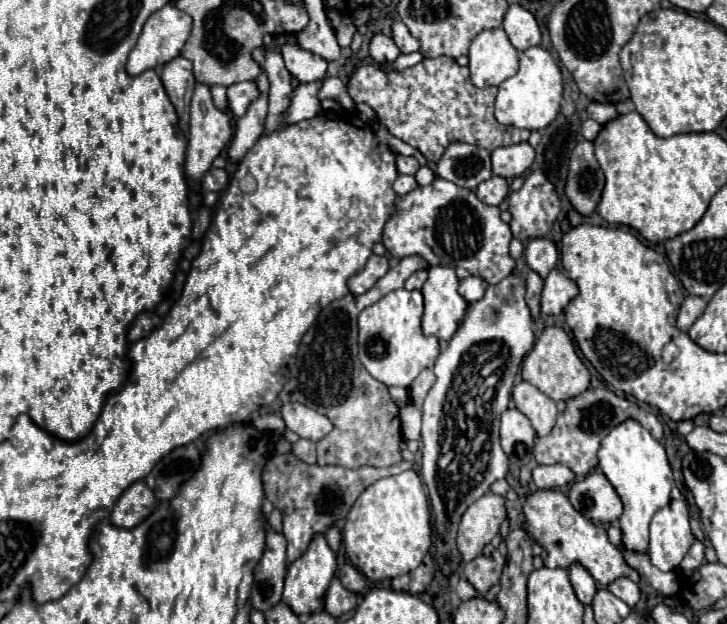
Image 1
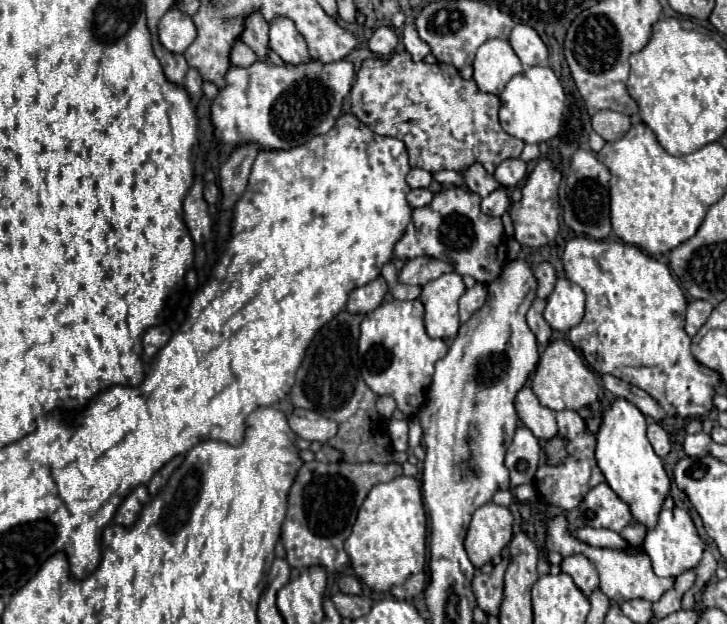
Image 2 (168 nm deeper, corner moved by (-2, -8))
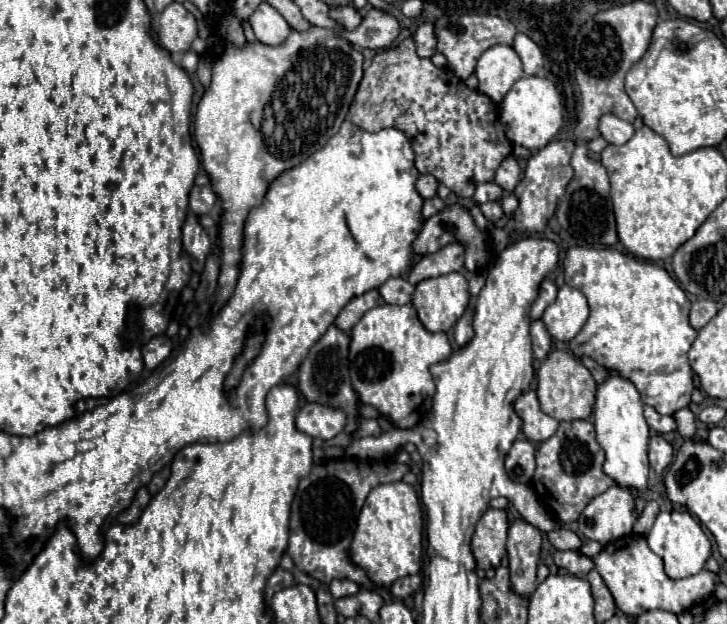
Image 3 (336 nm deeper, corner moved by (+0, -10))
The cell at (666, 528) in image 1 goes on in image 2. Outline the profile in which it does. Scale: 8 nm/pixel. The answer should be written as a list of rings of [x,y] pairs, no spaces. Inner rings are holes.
[[[662,508],[662,512],[658,514],[656,526],[646,532],[642,548],[650,556],[656,576],[668,578],[668,576],[680,576],[682,572],[696,568],[696,564],[700,562],[702,552],[704,552],[704,542],[698,536],[696,526],[694,526],[694,522],[692,522],[692,518],[686,510],[682,510],[682,508],[672,508],[672,510]]]

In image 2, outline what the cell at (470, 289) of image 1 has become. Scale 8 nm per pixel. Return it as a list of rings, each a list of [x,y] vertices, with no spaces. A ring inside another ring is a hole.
[[[476,284],[474,288],[466,290],[464,296],[460,298],[460,322],[464,324],[476,310],[480,310],[480,306],[484,306],[486,302],[486,286],[484,284]]]

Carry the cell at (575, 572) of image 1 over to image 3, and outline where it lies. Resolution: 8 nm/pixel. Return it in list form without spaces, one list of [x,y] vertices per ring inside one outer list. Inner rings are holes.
[[[566,550],[566,552],[556,552],[554,554],[554,562],[558,568],[564,568],[568,574],[574,574],[578,578],[586,578],[590,568],[594,568],[594,562],[574,550]]]

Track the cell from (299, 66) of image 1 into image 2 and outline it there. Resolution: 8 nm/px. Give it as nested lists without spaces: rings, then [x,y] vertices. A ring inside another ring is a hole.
[[[276,16],[276,18],[270,20],[268,46],[270,46],[270,50],[274,50],[288,64],[300,64],[300,62],[310,60],[306,40],[296,30],[296,26],[290,18]]]

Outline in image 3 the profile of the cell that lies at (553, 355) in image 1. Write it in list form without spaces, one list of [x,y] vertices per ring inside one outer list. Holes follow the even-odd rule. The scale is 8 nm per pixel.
[[[552,350],[536,374],[538,380],[538,402],[542,412],[556,420],[578,420],[578,418],[590,418],[592,406],[596,400],[598,384],[590,376],[588,368],[582,364],[580,358],[574,358],[566,350]]]

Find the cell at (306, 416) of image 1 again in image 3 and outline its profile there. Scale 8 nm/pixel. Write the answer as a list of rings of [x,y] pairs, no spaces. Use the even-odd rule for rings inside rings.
[[[304,404],[296,414],[296,428],[320,440],[334,438],[344,430],[344,424],[346,424],[344,412],[320,404]]]

